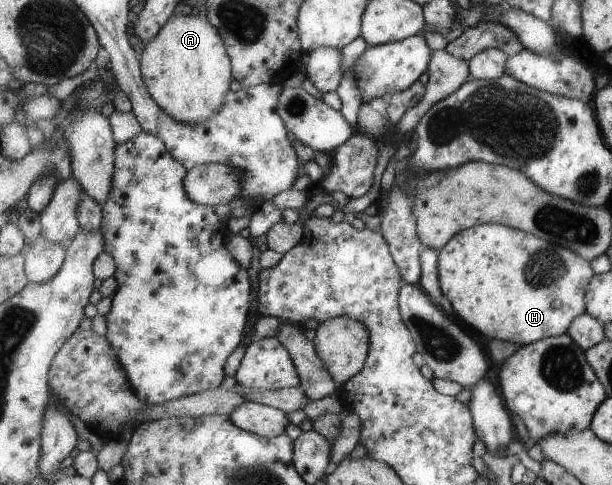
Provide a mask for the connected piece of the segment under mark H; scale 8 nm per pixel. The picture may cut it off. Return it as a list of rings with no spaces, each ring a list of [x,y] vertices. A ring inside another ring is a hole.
[[[484,223],[460,231],[459,234],[455,235],[455,237],[445,245],[443,250],[440,250],[440,252],[441,255],[438,266],[444,295],[449,299],[454,311],[458,314],[460,319],[467,323],[467,327],[471,326],[477,332],[485,335],[485,337],[491,337],[492,340],[503,340],[519,344],[520,346],[526,346],[543,338],[560,336],[568,332],[568,329],[571,327],[576,317],[586,312],[586,293],[595,275],[595,271],[593,271],[593,267],[591,267],[591,263],[588,259],[585,259],[572,249],[553,244],[525,230],[519,230],[505,224]]]

